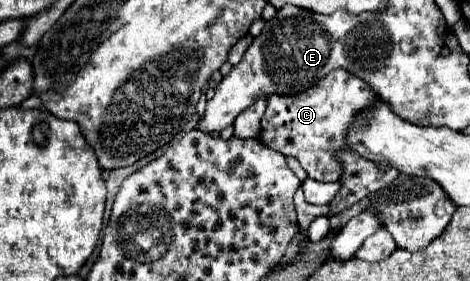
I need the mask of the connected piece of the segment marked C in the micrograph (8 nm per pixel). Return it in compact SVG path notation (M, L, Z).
M334 70L334 74L328 74L322 82L302 94L270 96L268 108L260 122L262 130L258 140L284 156L296 158L312 180L338 182L338 178L342 178L342 162L338 152L350 150L348 128L356 124L356 116L372 104L374 98L378 96L366 82L346 74L346 70Z

